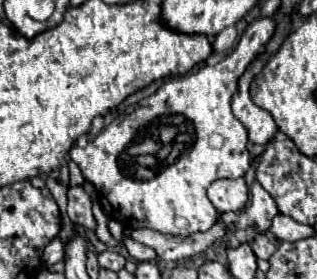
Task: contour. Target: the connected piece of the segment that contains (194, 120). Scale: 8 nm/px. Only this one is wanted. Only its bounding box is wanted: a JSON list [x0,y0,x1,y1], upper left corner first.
[71,18,273,236]

